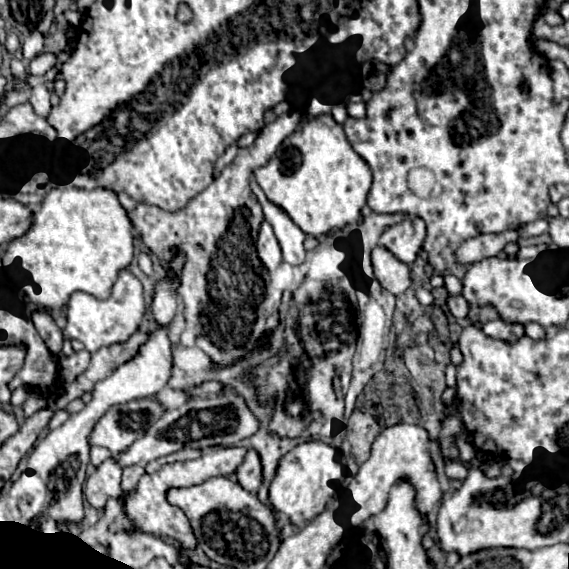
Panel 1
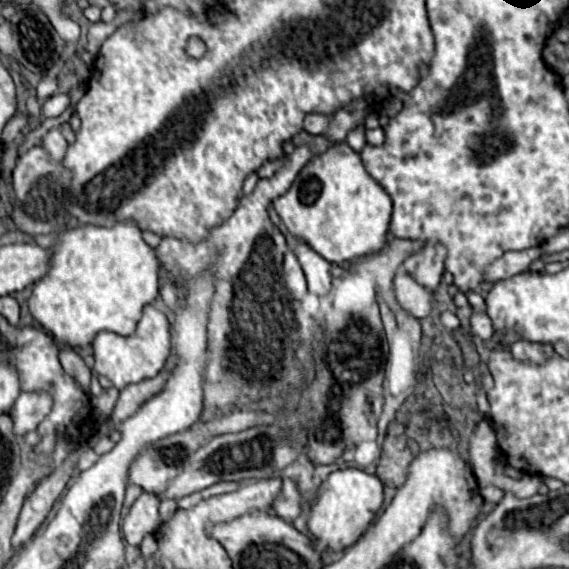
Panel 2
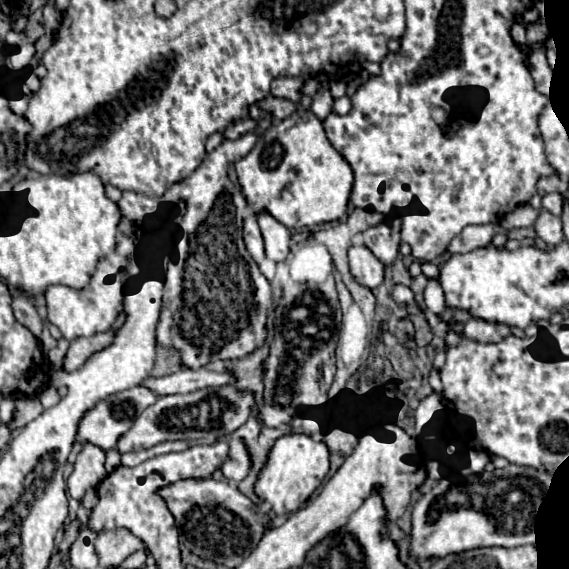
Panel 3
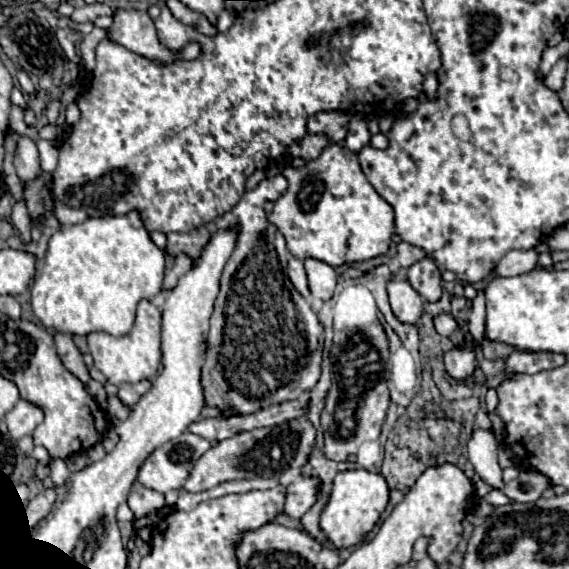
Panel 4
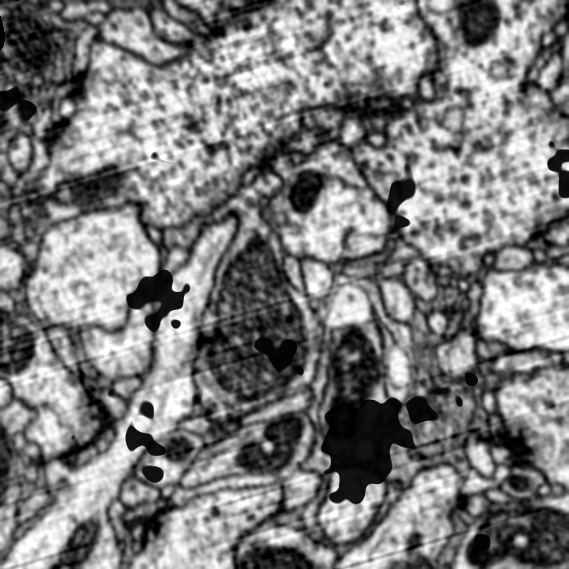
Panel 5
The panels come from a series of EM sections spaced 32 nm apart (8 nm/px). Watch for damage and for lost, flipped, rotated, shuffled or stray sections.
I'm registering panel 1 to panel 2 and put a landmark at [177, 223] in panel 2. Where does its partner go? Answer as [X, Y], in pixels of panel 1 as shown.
[156, 188]

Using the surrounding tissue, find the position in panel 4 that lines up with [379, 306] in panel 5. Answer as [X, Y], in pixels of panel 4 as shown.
[385, 310]

